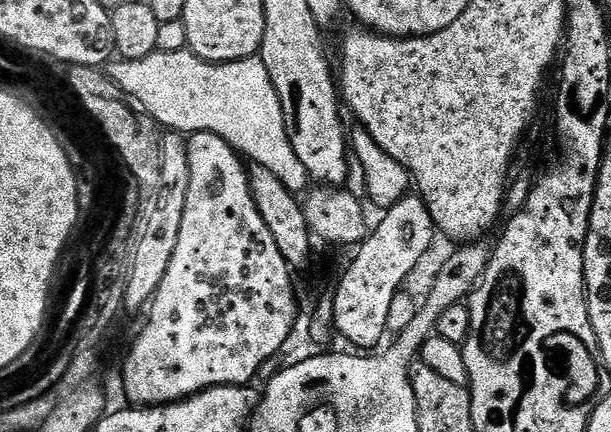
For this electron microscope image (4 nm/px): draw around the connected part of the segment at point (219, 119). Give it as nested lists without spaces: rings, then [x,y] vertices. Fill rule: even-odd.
[[[156,50],[140,60],[116,59],[106,65],[105,71],[124,97],[132,96],[157,123],[164,124],[164,129],[182,134],[217,134],[248,161],[277,174],[291,192],[308,191],[312,178],[289,142],[281,98],[277,98],[269,70],[265,70],[265,62],[258,55],[228,64],[212,64],[190,50]]]

